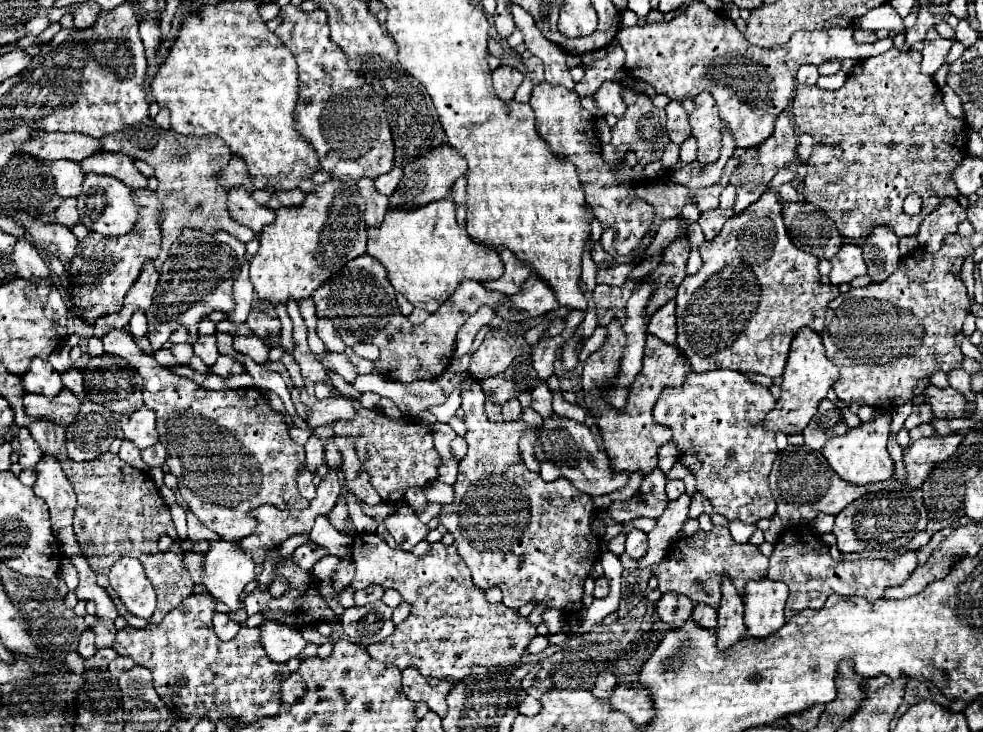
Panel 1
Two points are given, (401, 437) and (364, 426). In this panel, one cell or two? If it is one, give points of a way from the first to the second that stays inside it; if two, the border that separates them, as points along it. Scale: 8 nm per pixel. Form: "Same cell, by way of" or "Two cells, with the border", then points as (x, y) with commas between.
Same cell, by way of (383, 442)

